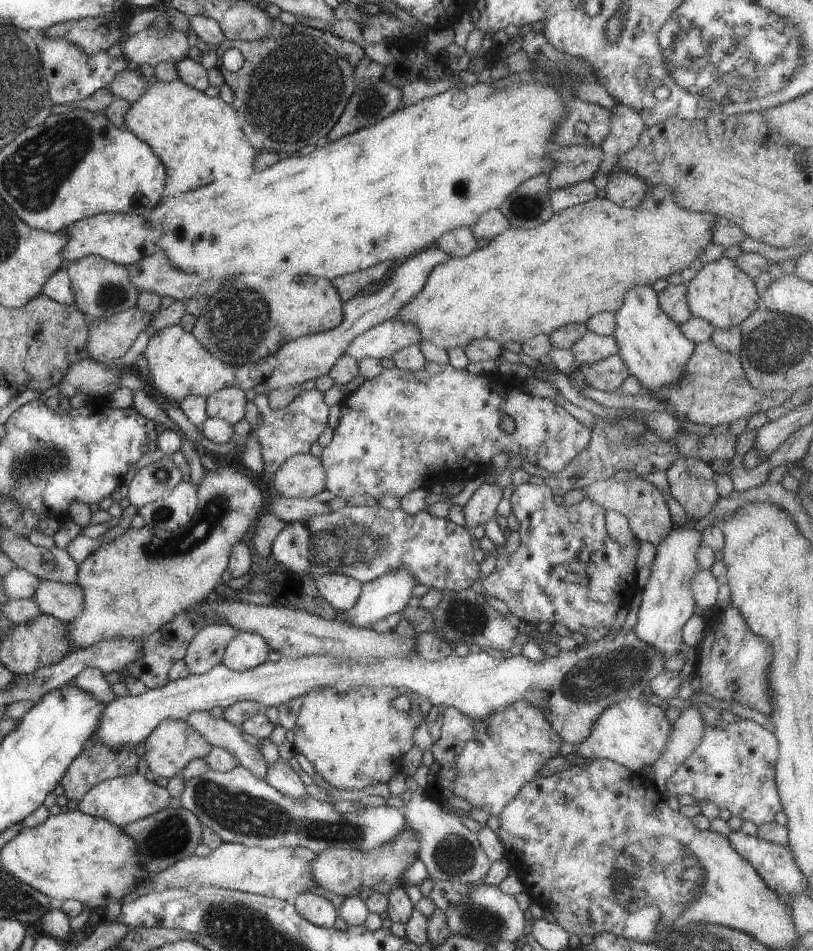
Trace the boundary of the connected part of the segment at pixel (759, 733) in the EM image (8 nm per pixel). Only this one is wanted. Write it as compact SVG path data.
M739 717L730 724L706 724L700 744L666 780L667 790L675 795L690 794L703 803L714 802L719 809L726 808L732 815L759 827L774 821L776 814L784 810L775 779L777 758L775 734L755 721Z

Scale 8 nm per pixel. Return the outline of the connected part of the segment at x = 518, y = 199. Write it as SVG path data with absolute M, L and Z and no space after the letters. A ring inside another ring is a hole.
M548 173L525 180L499 206L512 228L534 228L553 215Z

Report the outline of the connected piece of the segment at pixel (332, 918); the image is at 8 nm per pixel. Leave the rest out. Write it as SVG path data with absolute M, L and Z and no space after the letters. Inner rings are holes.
M302 893L295 899L298 914L319 927L332 928L338 918L338 910L328 898L313 893Z

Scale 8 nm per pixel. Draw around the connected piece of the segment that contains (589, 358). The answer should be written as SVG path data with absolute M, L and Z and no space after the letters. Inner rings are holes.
M588 331L571 348L572 356L580 364L594 364L599 360L619 354L618 342L613 335L599 335Z

